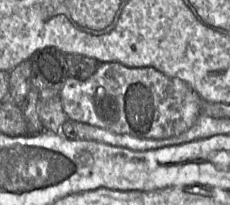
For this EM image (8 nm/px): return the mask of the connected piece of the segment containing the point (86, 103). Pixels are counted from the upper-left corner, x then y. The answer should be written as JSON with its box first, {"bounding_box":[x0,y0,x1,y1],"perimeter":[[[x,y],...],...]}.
{"bounding_box":[59,62,201,140],"perimeter":[[[118,62],[99,63],[96,72],[86,80],[69,76],[59,97],[68,120],[141,139],[162,140],[178,136],[190,129],[201,114],[201,98],[185,82],[152,67],[130,68]]]}

